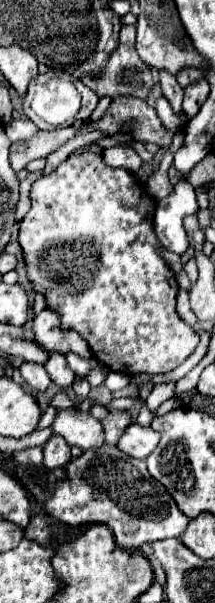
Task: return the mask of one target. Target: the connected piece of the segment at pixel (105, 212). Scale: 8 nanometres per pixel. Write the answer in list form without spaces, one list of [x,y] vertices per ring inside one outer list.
[[[81,150],[77,154],[71,154],[67,160],[63,160],[51,174],[43,174],[41,178],[37,178],[33,188],[31,188],[29,198],[31,198],[31,210],[25,214],[25,218],[21,220],[21,226],[19,226],[19,244],[21,244],[23,256],[25,256],[27,280],[31,282],[35,292],[45,296],[47,306],[59,314],[61,330],[63,332],[75,330],[89,344],[89,348],[93,352],[93,358],[99,360],[101,364],[105,364],[113,372],[135,376],[135,374],[167,374],[173,368],[177,368],[197,348],[199,338],[195,336],[191,326],[187,326],[179,318],[179,314],[175,310],[175,298],[177,298],[179,286],[177,286],[173,270],[169,268],[165,258],[159,254],[161,242],[157,240],[155,230],[153,230],[155,198],[147,192],[147,188],[141,186],[141,182],[133,176],[133,172],[129,172],[125,168],[111,168],[111,166],[107,166],[103,162],[101,152]]]

